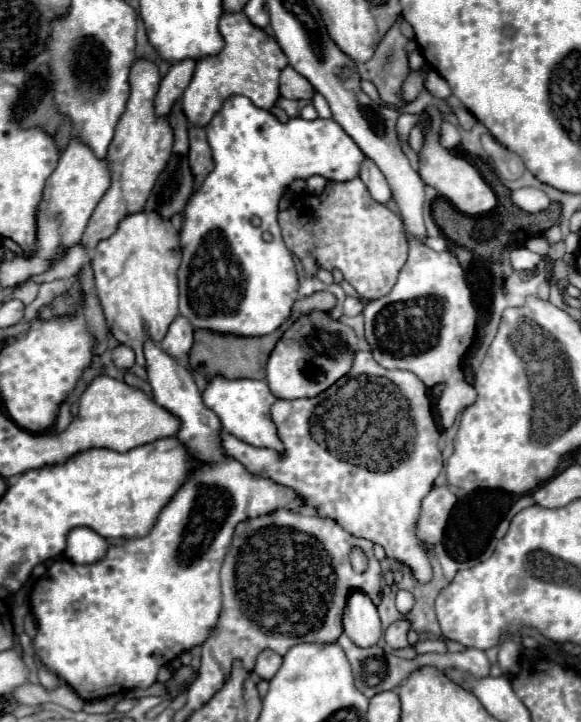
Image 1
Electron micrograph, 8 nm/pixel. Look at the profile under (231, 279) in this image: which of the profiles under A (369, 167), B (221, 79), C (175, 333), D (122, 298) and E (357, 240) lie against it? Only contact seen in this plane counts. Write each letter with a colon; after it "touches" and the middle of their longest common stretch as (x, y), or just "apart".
A: touches (360, 167)
B: touches (242, 96)
C: touches (188, 320)
D: touches (177, 272)
E: touches (282, 238)

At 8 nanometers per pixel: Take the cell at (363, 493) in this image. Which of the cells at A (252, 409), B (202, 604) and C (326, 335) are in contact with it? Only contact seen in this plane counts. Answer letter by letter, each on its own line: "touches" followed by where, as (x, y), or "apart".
A: touches (257, 446)
B: touches (257, 476)
C: touches (323, 390)

